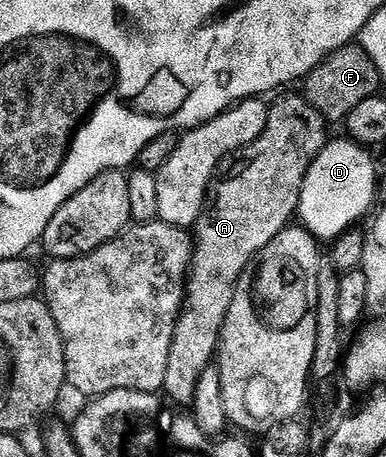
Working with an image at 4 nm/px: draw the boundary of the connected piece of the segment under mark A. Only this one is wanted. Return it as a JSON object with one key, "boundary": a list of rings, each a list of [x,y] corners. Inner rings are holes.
{"boundary":[[[304,96],[281,97],[269,105],[267,127],[263,127],[263,135],[255,139],[247,147],[236,149],[219,163],[215,175],[211,179],[209,189],[205,192],[205,206],[196,225],[191,229],[193,242],[193,258],[189,260],[189,275],[185,300],[181,302],[181,315],[177,319],[175,335],[171,339],[171,355],[167,355],[167,379],[163,390],[164,396],[182,407],[192,406],[195,399],[195,387],[199,387],[199,375],[207,371],[219,353],[221,333],[225,329],[225,320],[233,297],[237,294],[237,286],[247,270],[256,262],[257,254],[275,239],[284,229],[290,228],[297,217],[299,195],[303,191],[303,179],[307,179],[307,171],[313,160],[323,151],[327,134],[327,122],[321,113],[311,107]]]}

